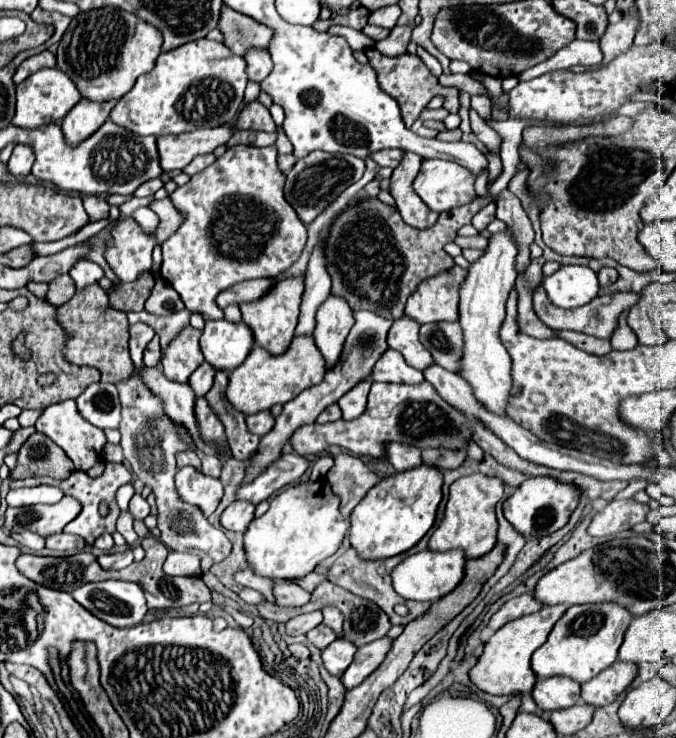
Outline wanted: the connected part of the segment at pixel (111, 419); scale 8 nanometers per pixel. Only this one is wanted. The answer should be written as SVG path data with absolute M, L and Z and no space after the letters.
M92 383L76 399L78 409L86 421L100 429L118 429L120 423L120 401L118 391L112 383Z

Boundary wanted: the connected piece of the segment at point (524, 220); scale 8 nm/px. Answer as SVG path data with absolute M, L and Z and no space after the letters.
M508 187L498 195L496 217L502 219L506 225L514 225L514 229L518 229L518 247L520 247L518 273L522 273L522 269L530 263L528 245L534 241L534 231L530 227L530 219L526 211L520 205L520 199Z

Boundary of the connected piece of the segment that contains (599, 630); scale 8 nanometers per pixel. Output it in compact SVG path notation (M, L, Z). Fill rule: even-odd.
M594 603L594 605L572 605L558 619L548 635L548 641L534 651L532 671L540 679L548 677L570 677L580 685L596 677L600 671L610 667L618 659L618 649L622 645L624 633L634 615L614 603Z

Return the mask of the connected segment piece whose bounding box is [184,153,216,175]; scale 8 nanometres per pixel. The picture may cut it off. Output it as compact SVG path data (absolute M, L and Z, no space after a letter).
M208 153L208 155L200 155L200 157L196 157L186 169L184 169L184 173L188 173L188 175L196 175L198 171L202 171L202 169L206 169L210 163L214 163L214 153Z

